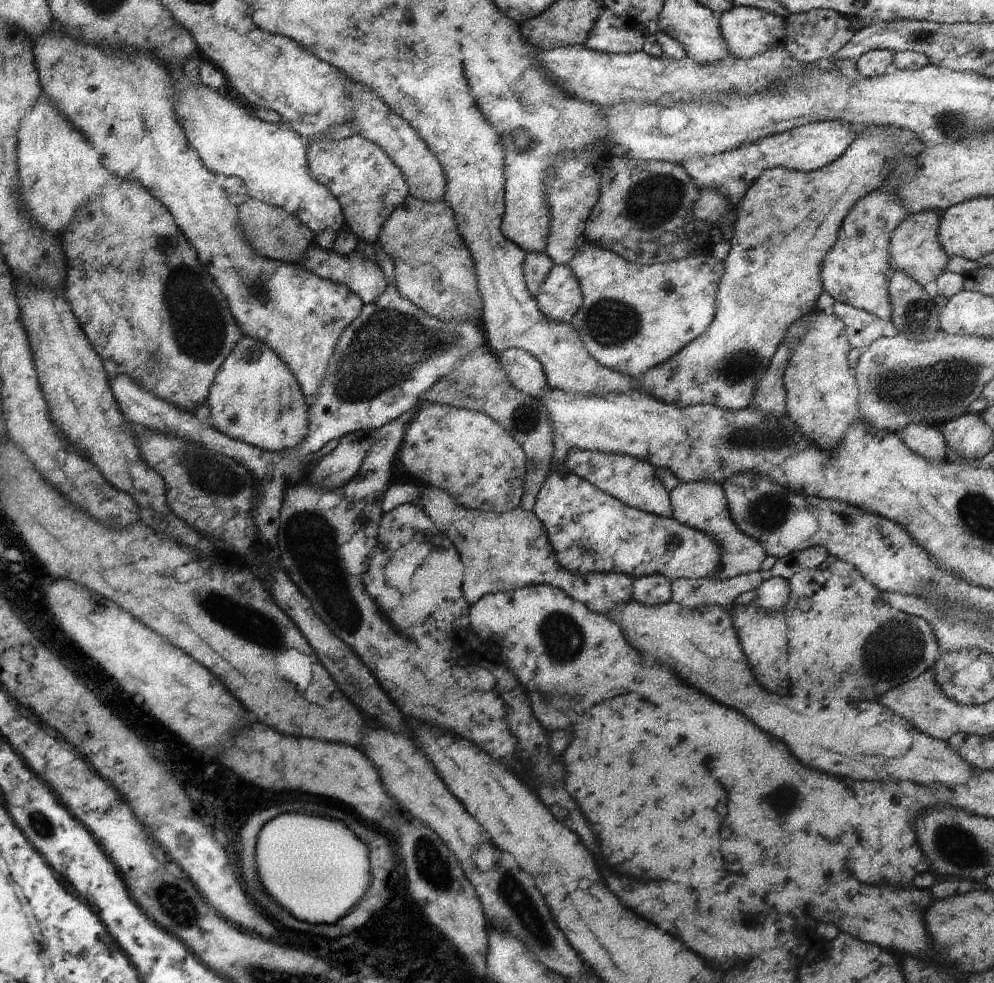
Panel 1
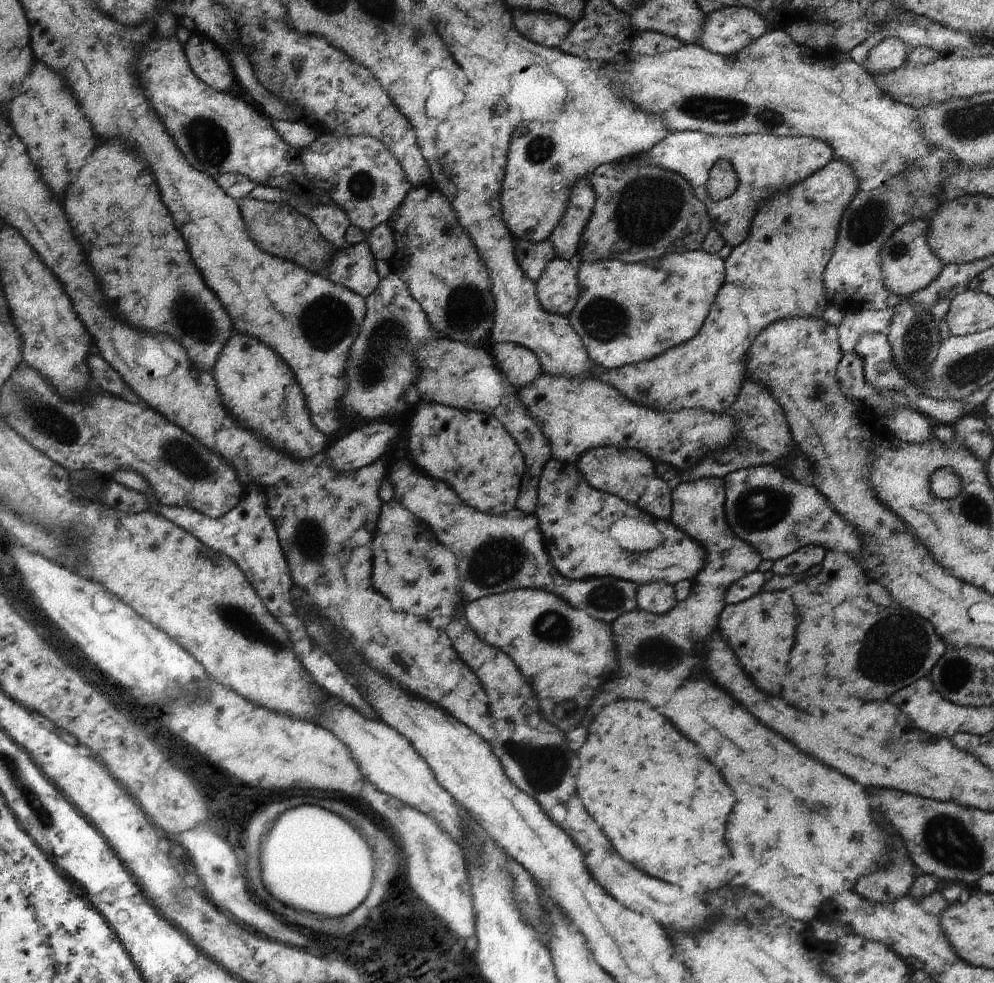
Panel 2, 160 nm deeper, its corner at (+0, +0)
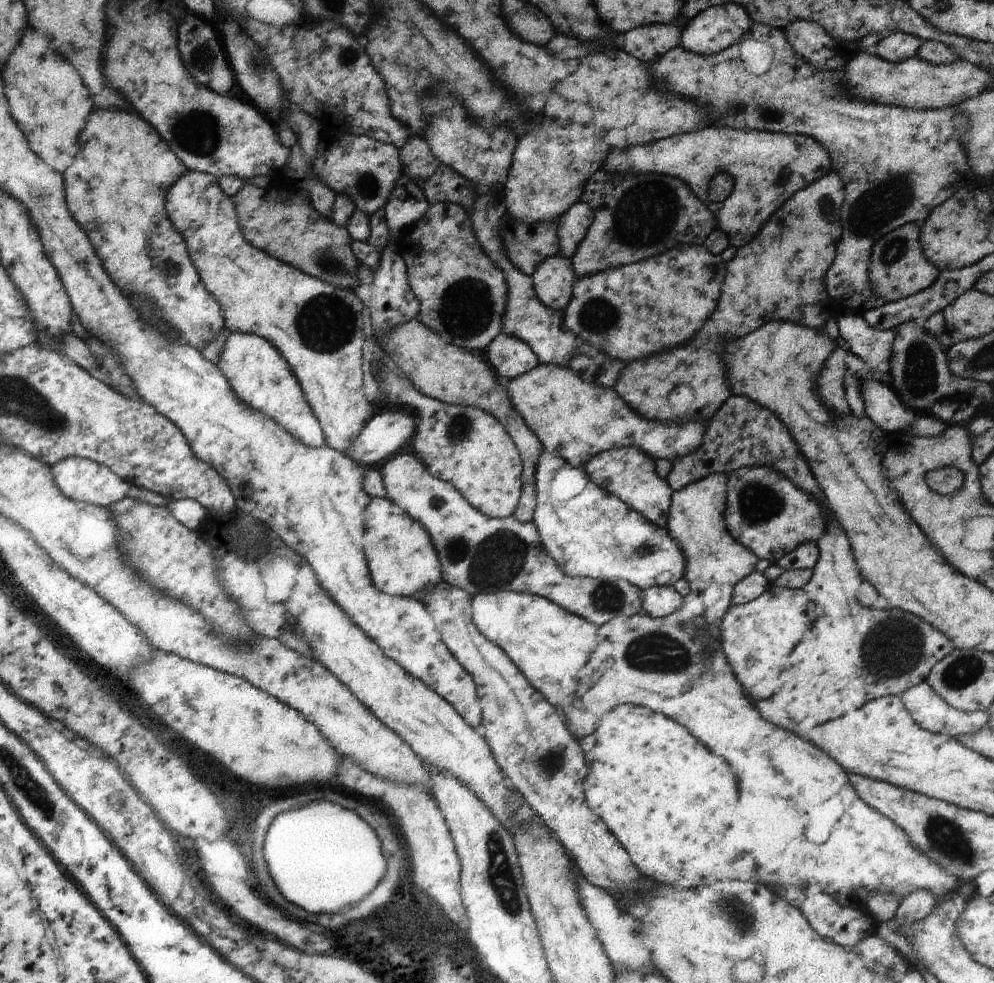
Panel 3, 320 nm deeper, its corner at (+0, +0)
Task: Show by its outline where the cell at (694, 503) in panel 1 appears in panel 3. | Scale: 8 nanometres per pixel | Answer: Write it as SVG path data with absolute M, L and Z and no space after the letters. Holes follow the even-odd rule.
M711 473L705 475L702 479L687 484L686 487L679 490L672 491L670 496L670 505L667 511L667 522L665 525L666 533L674 540L674 543L680 548L683 558L685 559L685 566L682 578L687 581L688 593L684 596L683 604L670 615L666 617L653 618L645 612L639 612L633 616L623 616L608 620L605 624L597 627L596 630L596 647L588 656L587 662L578 670L576 676L574 698L570 705L563 709L563 724L565 728L571 733L571 736L576 739L583 738L587 734L593 734L595 729L599 726L600 718L615 706L621 704L635 704L635 706L645 706L651 712L661 712L667 718L675 718L677 724L685 726L687 732L691 732L699 742L703 742L713 754L723 756L723 760L735 768L737 772L737 782L739 782L739 796L737 797L737 818L731 824L731 832L729 836L737 834L743 836L747 840L747 856L751 856L751 860L755 860L755 864L759 864L759 872L763 872L763 876L767 876L767 884L771 884L771 880L775 880L775 884L787 884L787 876L805 876L805 880L811 880L813 884L819 884L821 893L828 894L834 897L840 905L850 906L854 909L864 910L865 901L871 893L890 893L894 899L900 903L909 893L915 892L919 889L925 889L929 894L936 896L945 896L949 890L957 890L957 879L948 872L942 870L939 865L936 865L927 856L921 854L909 842L907 835L894 822L891 822L886 816L875 812L869 808L858 796L855 794L853 787L847 780L847 775L843 767L840 767L830 756L827 756L825 751L817 748L809 741L802 740L791 731L784 728L773 726L769 722L765 722L764 718L758 713L758 710L747 700L744 692L741 692L739 683L736 681L734 674L730 670L730 666L720 649L720 634L719 623L726 610L731 606L731 595L733 585L745 578L748 574L754 571L757 556L753 554L748 548L733 540L727 529L724 527L724 510L726 505L726 475L723 473Z

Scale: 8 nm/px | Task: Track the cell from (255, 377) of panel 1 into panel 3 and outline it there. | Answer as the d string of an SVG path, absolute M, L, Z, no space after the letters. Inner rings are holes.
M229 333L216 365L237 398L248 407L275 421L305 446L315 448L326 444L319 423L303 398L287 361L268 340L249 333Z

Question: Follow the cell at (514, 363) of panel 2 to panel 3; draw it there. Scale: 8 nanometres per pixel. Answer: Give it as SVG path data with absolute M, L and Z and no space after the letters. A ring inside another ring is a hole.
M501 332L484 348L482 355L493 372L504 381L530 371L538 363L527 344Z

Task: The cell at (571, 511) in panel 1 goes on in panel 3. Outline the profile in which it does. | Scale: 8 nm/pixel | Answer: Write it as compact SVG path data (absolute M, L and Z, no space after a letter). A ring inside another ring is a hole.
M541 451L534 469L537 504L532 514L532 523L545 552L564 575L592 579L623 579L642 590L669 586L682 578L685 559L665 529L655 529L658 543L646 548L620 545L612 535L614 524L627 517L637 518L639 514L592 482L587 482L583 490L569 500L555 500L551 496L551 482L553 472L557 472L557 456L552 452Z

